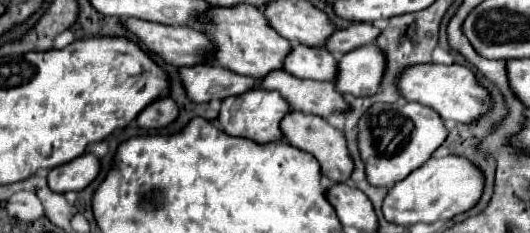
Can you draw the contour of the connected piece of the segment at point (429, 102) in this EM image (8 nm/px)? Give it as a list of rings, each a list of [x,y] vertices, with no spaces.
[[[444,64],[410,66],[402,74],[398,88],[406,100],[426,104],[426,106],[434,108],[444,120],[452,120],[452,122],[460,122],[460,124],[472,124],[472,122],[480,120],[492,106],[490,92],[476,80],[476,76],[470,68],[460,66],[460,64],[452,64],[452,66],[444,66]]]

